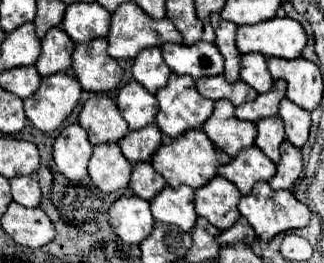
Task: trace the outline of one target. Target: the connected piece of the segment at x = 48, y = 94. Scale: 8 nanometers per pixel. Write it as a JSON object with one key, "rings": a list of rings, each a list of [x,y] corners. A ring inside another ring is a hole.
{"rings":[[[55,73],[45,77],[41,87],[27,97],[25,115],[41,131],[55,131],[71,115],[81,97],[81,85],[73,75]]]}

